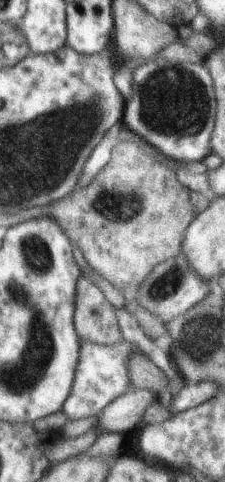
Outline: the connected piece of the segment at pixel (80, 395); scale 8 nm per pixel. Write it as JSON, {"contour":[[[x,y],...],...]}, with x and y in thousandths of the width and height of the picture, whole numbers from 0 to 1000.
{"contour":[[[560,707],[533,718],[449,718],[436,714],[369,714],[360,763],[347,766],[347,786],[333,790],[320,820],[289,836],[284,855],[307,876],[409,861],[453,859],[458,853],[529,824],[604,807],[587,790],[578,749],[596,737],[649,739],[649,728],[622,716]]]}

